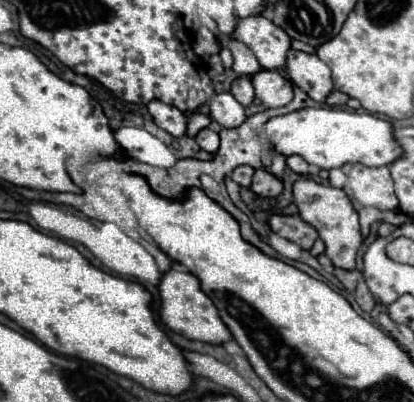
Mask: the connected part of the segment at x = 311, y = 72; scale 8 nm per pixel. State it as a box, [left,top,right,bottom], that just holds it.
[289,50,333,102]

